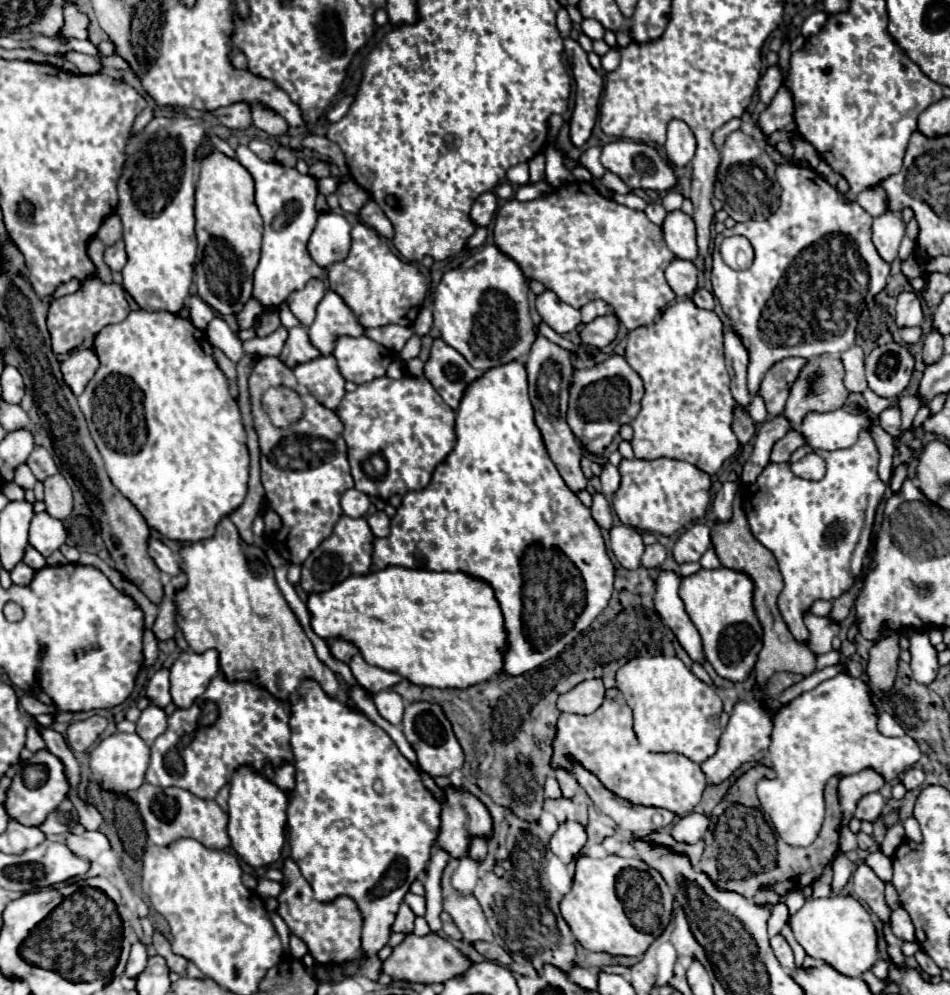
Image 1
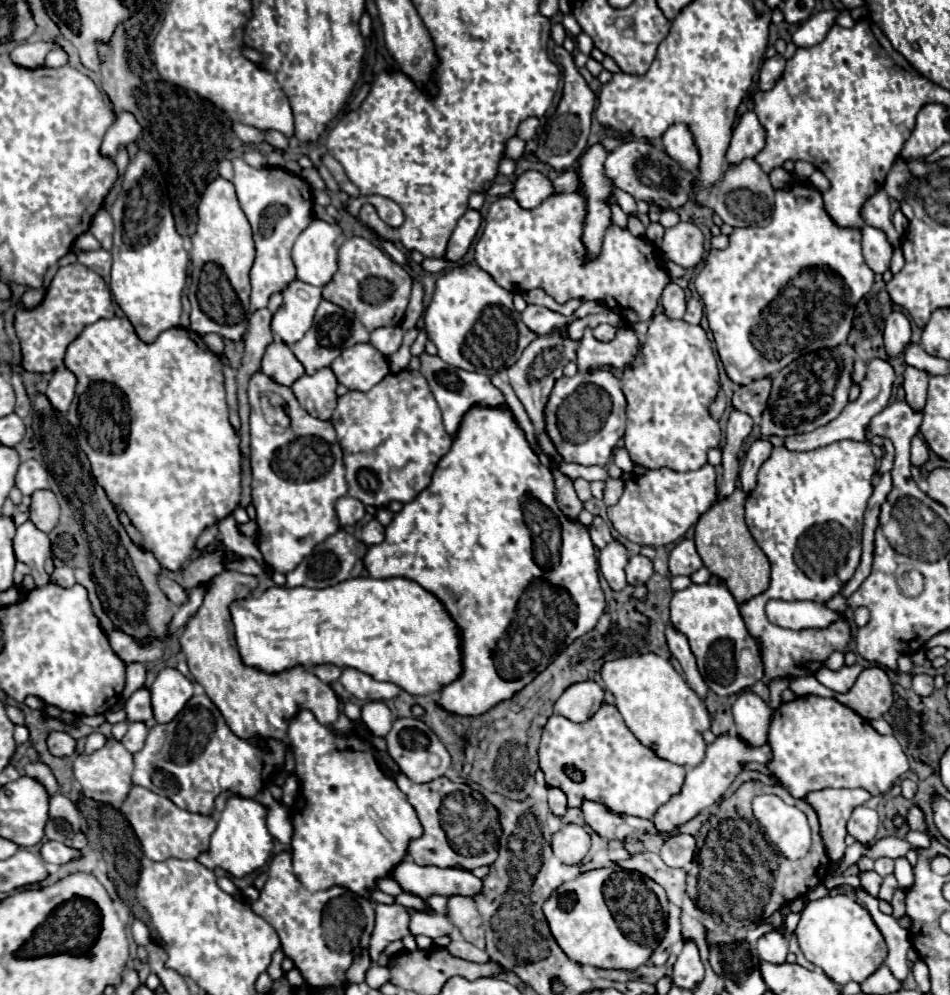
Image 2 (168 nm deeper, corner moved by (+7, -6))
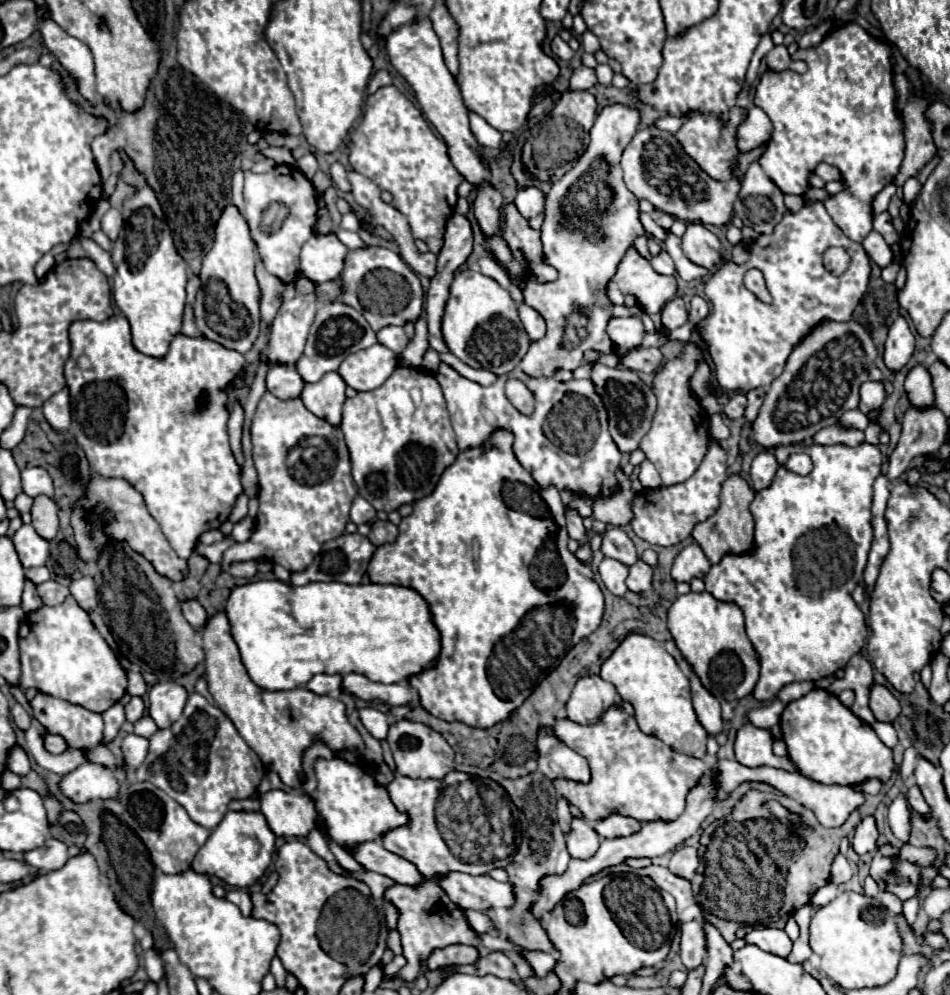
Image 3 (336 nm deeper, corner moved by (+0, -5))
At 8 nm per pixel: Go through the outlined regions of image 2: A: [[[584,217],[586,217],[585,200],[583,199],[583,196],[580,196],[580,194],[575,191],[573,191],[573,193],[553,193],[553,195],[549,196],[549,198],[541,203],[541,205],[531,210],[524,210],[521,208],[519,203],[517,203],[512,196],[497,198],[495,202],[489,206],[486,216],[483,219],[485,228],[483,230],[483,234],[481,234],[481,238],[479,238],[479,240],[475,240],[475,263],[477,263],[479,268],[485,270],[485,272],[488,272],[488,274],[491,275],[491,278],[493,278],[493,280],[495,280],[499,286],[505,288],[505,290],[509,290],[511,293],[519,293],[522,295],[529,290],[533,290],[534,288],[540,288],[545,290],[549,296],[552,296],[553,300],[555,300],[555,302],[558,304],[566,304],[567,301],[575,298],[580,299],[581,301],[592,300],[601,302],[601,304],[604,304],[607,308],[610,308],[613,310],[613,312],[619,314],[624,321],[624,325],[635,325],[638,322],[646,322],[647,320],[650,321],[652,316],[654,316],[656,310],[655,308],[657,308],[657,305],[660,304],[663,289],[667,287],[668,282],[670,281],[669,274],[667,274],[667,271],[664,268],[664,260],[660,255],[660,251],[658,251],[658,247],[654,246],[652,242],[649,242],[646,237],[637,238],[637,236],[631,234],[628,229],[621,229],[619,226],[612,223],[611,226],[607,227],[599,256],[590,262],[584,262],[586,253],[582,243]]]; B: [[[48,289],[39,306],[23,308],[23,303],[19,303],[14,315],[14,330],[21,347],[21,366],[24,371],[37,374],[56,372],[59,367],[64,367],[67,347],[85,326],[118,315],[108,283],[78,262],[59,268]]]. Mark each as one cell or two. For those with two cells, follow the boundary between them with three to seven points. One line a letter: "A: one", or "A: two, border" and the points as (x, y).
A: one
B: one

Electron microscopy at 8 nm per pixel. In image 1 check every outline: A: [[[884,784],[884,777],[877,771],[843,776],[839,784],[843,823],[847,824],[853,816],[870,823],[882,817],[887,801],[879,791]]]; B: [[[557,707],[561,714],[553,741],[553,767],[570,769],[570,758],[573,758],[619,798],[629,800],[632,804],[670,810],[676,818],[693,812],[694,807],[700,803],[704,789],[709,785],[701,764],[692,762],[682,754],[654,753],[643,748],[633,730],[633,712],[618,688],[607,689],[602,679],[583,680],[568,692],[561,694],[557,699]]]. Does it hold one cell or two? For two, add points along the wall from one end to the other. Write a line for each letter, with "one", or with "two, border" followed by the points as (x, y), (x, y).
A: two, border (878, 791), (866, 793), (857, 802), (853, 815)
B: two, border (607, 689), (604, 692), (601, 704), (594, 711), (586, 714), (561, 713)

